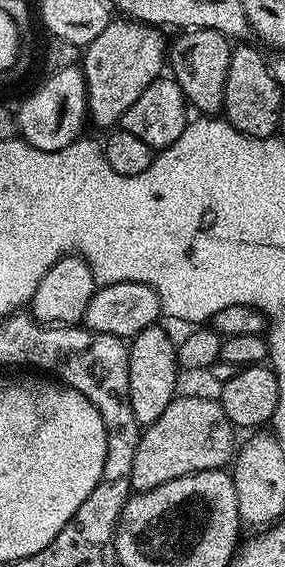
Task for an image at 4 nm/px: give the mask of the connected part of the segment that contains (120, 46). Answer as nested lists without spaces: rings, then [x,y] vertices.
[[[113,18],[99,33],[99,38],[84,45],[85,61],[80,61],[79,67],[85,75],[88,119],[92,127],[94,124],[109,130],[120,125],[123,114],[127,114],[127,106],[131,106],[131,102],[135,102],[135,98],[139,98],[139,94],[166,71],[167,36],[165,40],[164,34],[160,27],[142,24],[132,18]]]

